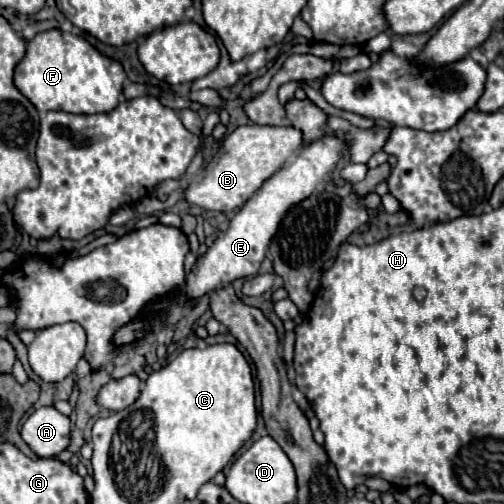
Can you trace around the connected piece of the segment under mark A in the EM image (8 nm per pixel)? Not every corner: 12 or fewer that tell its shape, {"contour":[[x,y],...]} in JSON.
{"contour":[[54,406],[28,416],[20,434],[38,456],[70,444],[70,418]]}

